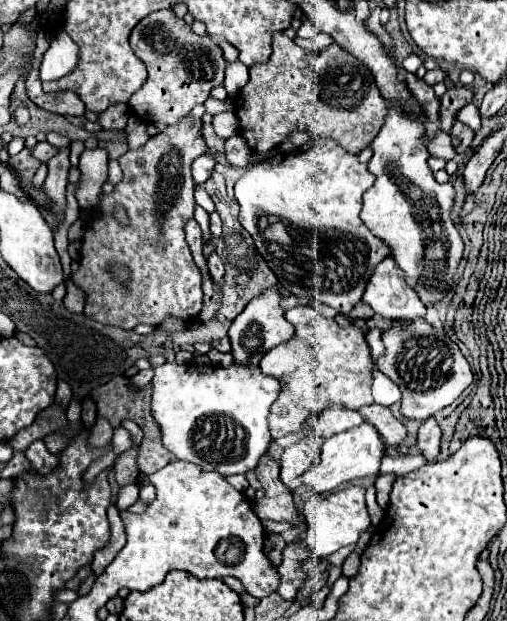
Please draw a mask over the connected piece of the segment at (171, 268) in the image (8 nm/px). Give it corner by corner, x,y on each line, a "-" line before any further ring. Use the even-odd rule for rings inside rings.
185,115
179,123
165,127
157,135
149,137
145,145
141,145
139,149
129,149
119,159
119,165
123,169
123,181
115,187
115,193
101,197
99,209
103,211
103,215
89,221
83,237
79,269
73,273
73,283
85,293
85,317
103,325
133,329
139,323
157,327
167,315
175,315
185,321
193,321
199,315
203,307
201,271
195,265
189,245
185,241
185,223
193,217
195,211
195,181
191,177
191,163
207,153
207,145
201,137
201,125
201,119
-
115,205
123,205
127,209
129,227
119,225
117,219
111,217
-
115,263
125,265
131,271
131,279
125,287
113,281
109,273
109,267

